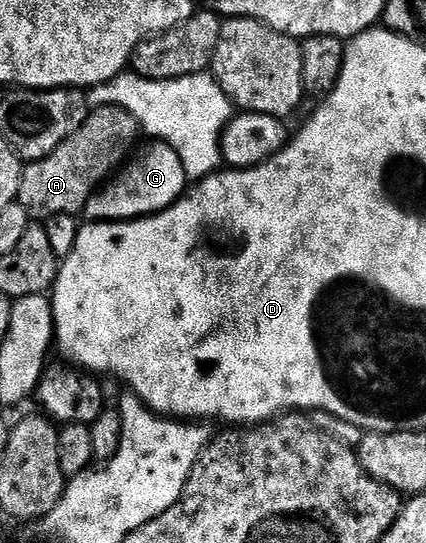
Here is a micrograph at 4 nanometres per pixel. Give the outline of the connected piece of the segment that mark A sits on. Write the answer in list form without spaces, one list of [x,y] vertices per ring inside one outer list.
[[[122,106],[90,109],[79,132],[71,132],[71,136],[67,136],[67,140],[63,140],[55,152],[38,162],[28,163],[22,169],[17,201],[37,220],[53,218],[56,214],[80,215],[89,197],[130,157],[137,134],[137,122]]]

